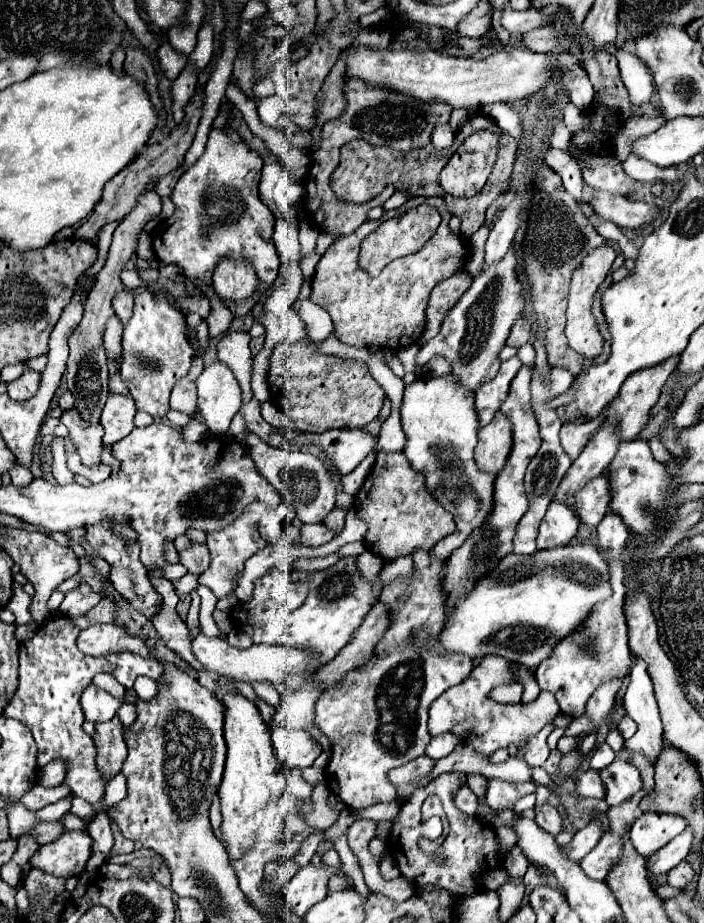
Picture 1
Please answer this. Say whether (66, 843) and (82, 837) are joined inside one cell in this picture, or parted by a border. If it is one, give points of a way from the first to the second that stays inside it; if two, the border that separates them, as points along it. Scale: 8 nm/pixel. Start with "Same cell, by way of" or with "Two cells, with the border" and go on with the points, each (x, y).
Same cell, by way of (74, 842)

